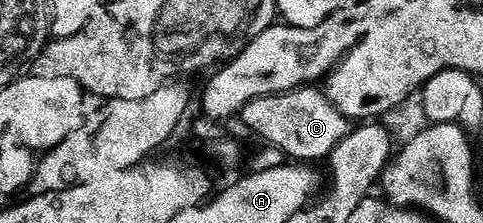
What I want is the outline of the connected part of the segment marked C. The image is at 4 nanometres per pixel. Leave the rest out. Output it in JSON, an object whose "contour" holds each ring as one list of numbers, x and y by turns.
{"contour":[[312,87,295,94,270,94,250,101,240,112,241,123,273,149,279,150,294,162,314,164,316,160,329,159,332,151,347,138,352,129,347,118,319,87]]}

